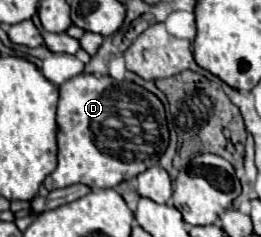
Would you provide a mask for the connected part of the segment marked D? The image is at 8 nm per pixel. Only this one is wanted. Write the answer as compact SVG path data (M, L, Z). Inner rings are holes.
M76 75L68 79L60 87L60 101L58 101L58 167L54 173L50 173L44 181L44 187L48 191L70 187L76 183L88 185L90 189L110 189L116 187L122 181L128 181L136 177L138 173L146 171L148 167L156 165L160 155L168 147L168 125L166 125L166 115L164 115L164 105L160 103L158 97L148 93L146 89L128 83L126 81L126 93L124 85L118 83L112 77L94 77L94 75Z

